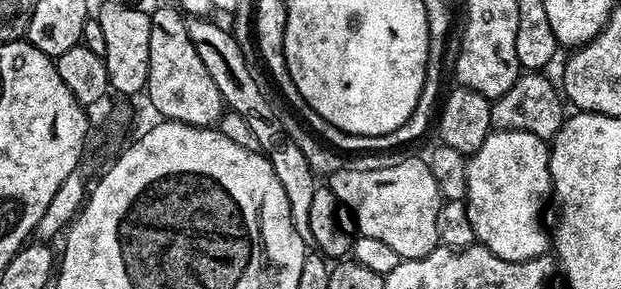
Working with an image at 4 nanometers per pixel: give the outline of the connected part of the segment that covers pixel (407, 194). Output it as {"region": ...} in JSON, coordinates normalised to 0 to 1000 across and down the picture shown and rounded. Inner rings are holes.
{"region":[[[646,550],[641,564],[626,564],[622,578],[601,578],[586,592],[581,578],[549,578],[527,623],[527,644],[536,661],[544,706],[568,727],[575,754],[575,785],[594,827],[609,827],[620,855],[628,855],[646,896],[680,896],[692,882],[707,848],[702,765],[713,706],[713,685],[700,612],[696,609],[689,561],[678,550]]]}

